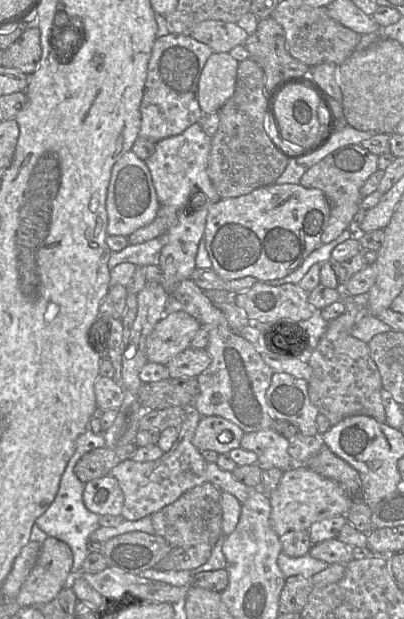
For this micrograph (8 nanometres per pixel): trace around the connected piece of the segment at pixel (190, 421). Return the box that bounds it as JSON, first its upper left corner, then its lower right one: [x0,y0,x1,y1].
[110,407,207,521]

